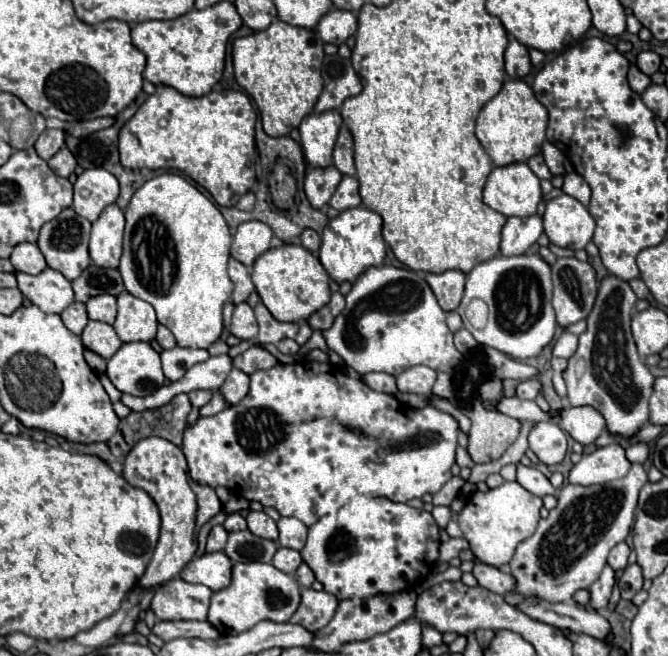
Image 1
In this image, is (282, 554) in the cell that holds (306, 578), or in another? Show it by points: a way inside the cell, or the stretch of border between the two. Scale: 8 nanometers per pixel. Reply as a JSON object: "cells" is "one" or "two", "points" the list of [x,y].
{"cells":"two","points":[[294,575],[294,573],[297,571],[297,568],[299,568],[299,566],[304,561]]}

